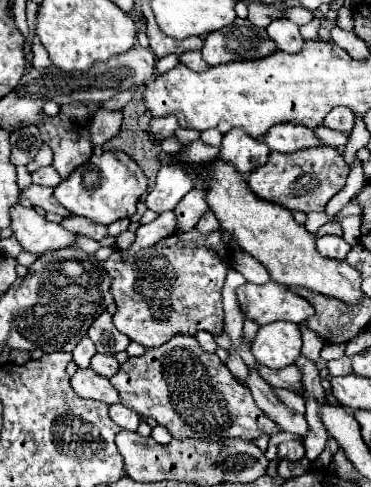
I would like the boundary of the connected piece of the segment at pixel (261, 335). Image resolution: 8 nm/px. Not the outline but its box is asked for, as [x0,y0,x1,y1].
[252,321,302,368]

